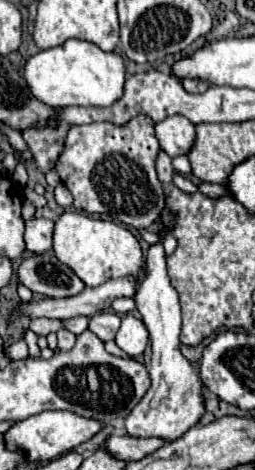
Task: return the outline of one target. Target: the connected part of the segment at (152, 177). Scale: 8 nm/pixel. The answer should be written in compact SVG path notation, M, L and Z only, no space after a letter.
M142 114L124 126L110 122L72 126L66 136L64 152L56 162L56 172L62 184L72 192L76 210L110 214L128 226L148 228L160 218L166 198L154 170L158 152L160 146L154 136L154 122Z

